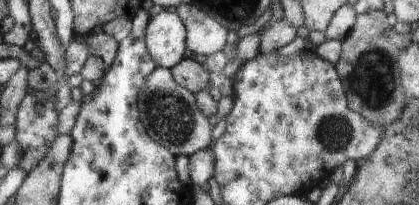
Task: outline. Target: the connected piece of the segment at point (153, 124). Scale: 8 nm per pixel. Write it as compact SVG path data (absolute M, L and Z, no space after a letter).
M157 66L138 91L139 96L136 105L140 121L152 141L155 141L160 147L167 149L174 157L180 154L185 154L189 157L193 153L211 146L211 143L213 143L211 139L212 127L205 115L198 109L195 95L191 94L185 87L178 85L168 68Z

